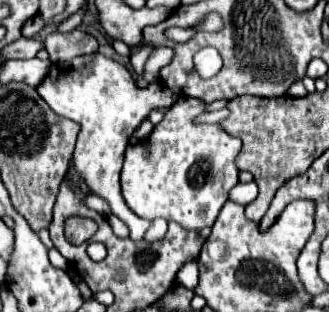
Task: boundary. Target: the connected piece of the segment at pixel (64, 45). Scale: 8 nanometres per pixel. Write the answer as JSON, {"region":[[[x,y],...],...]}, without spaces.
{"region":[[[76,29],[68,33],[50,33],[44,41],[51,62],[69,61],[76,55],[88,55],[98,51],[98,41],[94,35]]]}

